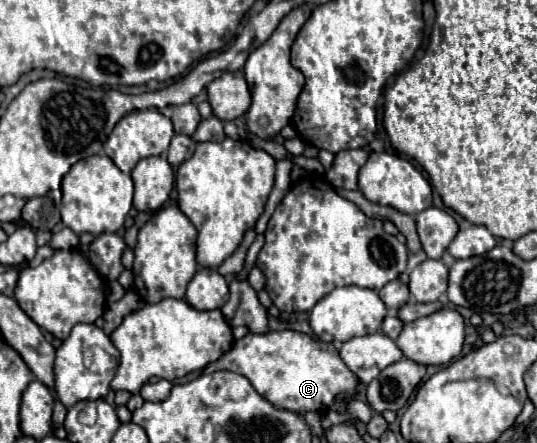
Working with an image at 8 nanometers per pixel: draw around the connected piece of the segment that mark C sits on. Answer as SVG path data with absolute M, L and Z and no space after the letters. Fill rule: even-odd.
M270 330L264 334L248 332L242 340L218 360L220 370L232 370L250 380L256 392L280 410L296 414L318 412L324 414L332 408L334 400L342 394L344 402L356 398L358 376L342 362L334 344L320 342L296 330Z

